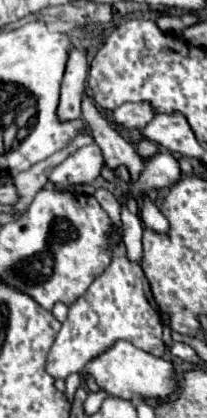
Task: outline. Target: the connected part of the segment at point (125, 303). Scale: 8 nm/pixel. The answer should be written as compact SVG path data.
M123 242L113 250L113 260L105 272L95 278L89 290L69 308L69 316L63 322L55 344L47 356L47 372L53 378L67 378L73 372L81 372L83 366L105 352L115 340L127 340L133 346L153 354L163 356L163 326L159 320L159 308L153 300L149 282L139 264L129 262L125 256Z

